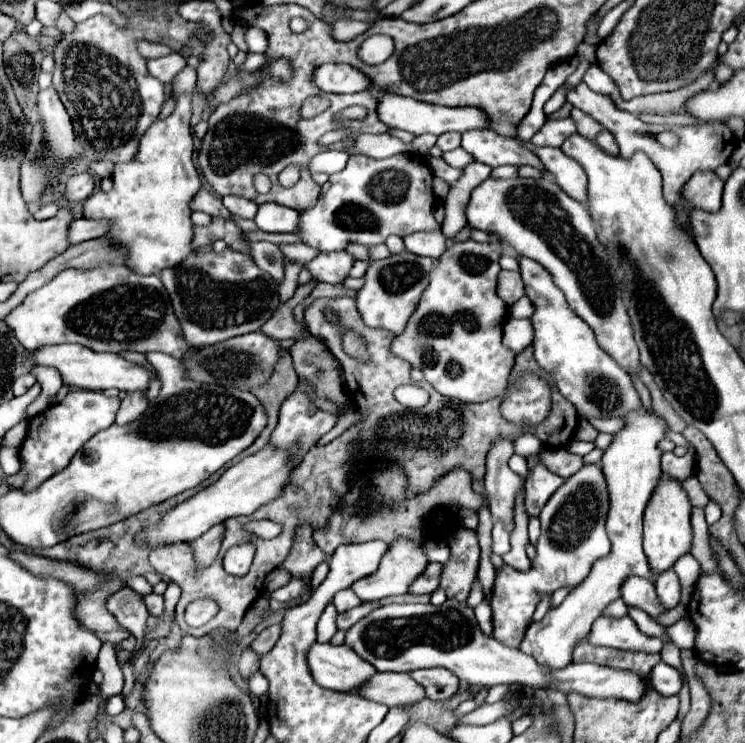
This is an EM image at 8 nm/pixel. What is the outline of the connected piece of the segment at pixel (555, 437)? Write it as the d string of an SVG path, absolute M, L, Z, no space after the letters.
M551 382L551 412L541 424L529 426L529 430L535 432L545 446L563 446L573 438L575 418L575 406L567 402Z

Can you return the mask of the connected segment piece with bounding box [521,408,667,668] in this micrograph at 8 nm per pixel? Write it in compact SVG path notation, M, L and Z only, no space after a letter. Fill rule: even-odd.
M639 408L625 416L625 428L615 434L615 440L603 454L603 474L609 486L611 508L607 516L607 534L611 538L611 554L597 560L583 584L579 584L557 608L549 610L541 622L533 622L527 628L527 634L521 642L521 652L539 660L539 664L547 664L547 668L565 668L571 662L573 646L589 634L595 618L601 616L603 608L621 598L621 586L627 576L641 576L647 580L655 580L653 570L643 552L643 510L653 494L661 478L661 450L657 448L659 440L665 438L667 424L663 418Z

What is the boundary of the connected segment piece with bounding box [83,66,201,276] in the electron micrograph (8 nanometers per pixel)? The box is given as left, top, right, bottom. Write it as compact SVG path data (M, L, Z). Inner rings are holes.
M183 68L173 80L173 92L179 94L173 114L153 122L139 140L135 160L115 164L113 188L109 192L93 192L83 204L83 216L93 220L111 220L111 240L125 248L125 266L141 276L159 274L163 268L175 268L185 256L191 256L191 196L199 192L201 180L193 163L191 127L191 94L197 74Z

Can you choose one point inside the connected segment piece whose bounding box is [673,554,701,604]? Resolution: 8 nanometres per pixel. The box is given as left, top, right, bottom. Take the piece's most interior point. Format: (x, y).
(687, 568)

